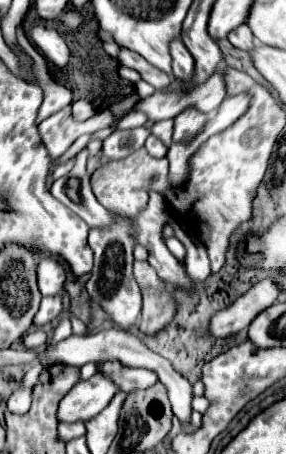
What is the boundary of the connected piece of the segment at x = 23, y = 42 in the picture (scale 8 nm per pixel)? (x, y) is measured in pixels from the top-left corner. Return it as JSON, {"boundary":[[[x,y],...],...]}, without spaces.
{"boundary":[[[18,27],[18,43],[34,61],[34,68],[37,77],[40,77],[40,87],[42,87],[44,98],[42,107],[38,111],[38,121],[42,121],[46,115],[52,115],[60,111],[62,107],[73,103],[73,93],[56,82],[48,70],[48,64],[43,55],[28,40],[23,29]]]}

